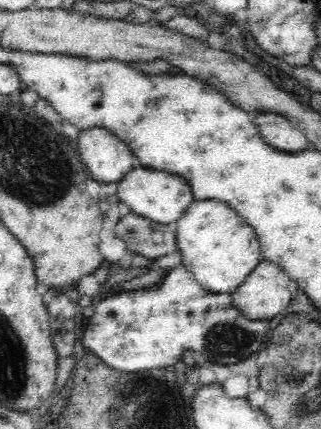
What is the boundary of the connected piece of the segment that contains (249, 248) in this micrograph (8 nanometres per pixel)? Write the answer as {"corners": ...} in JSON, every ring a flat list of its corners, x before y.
{"corners":[[193,200,176,222,176,242,182,254,182,265,193,275,197,284,209,292,233,293,263,260,255,230,225,202]]}

